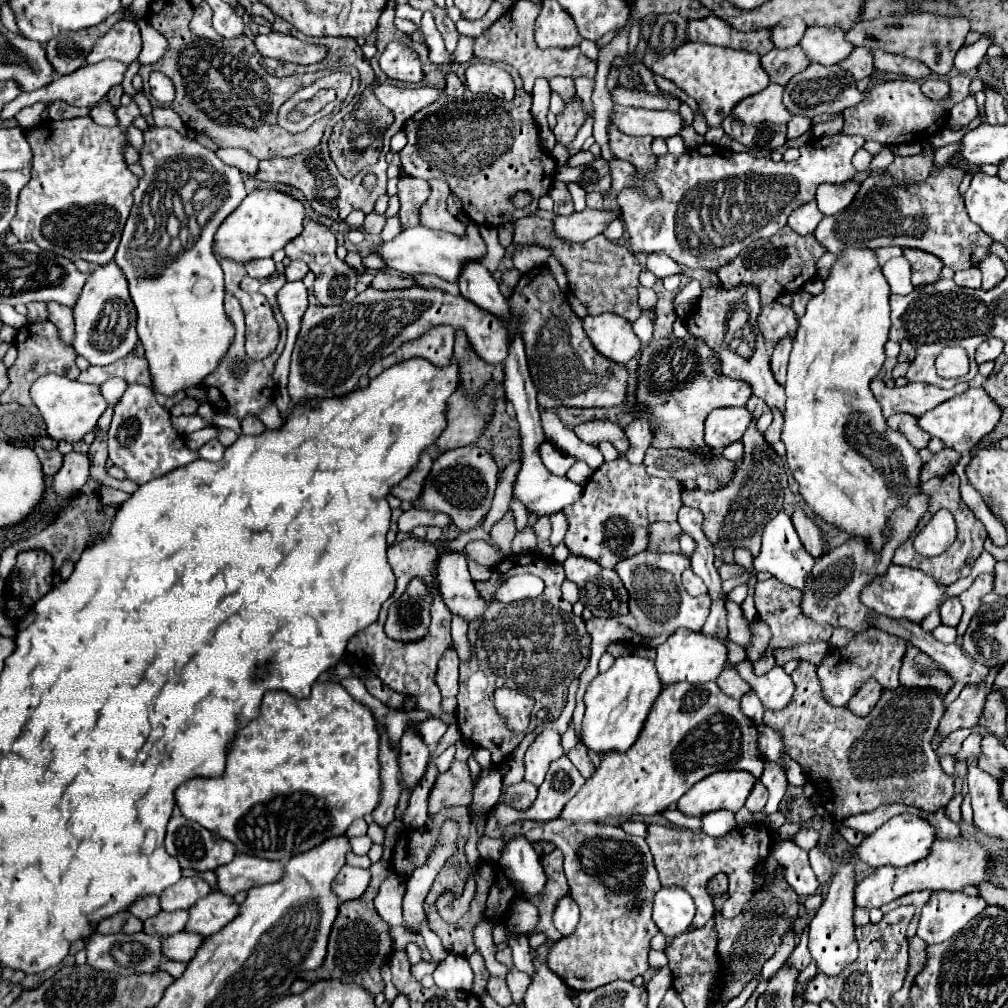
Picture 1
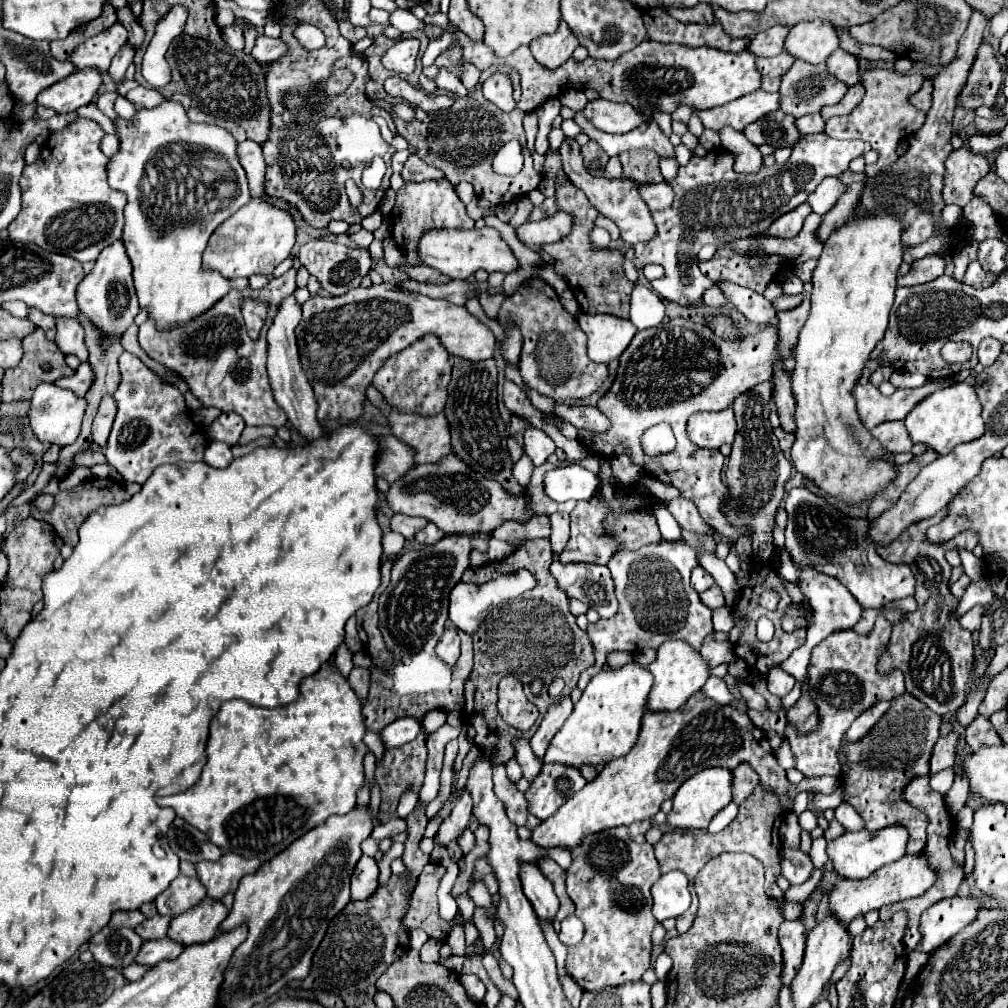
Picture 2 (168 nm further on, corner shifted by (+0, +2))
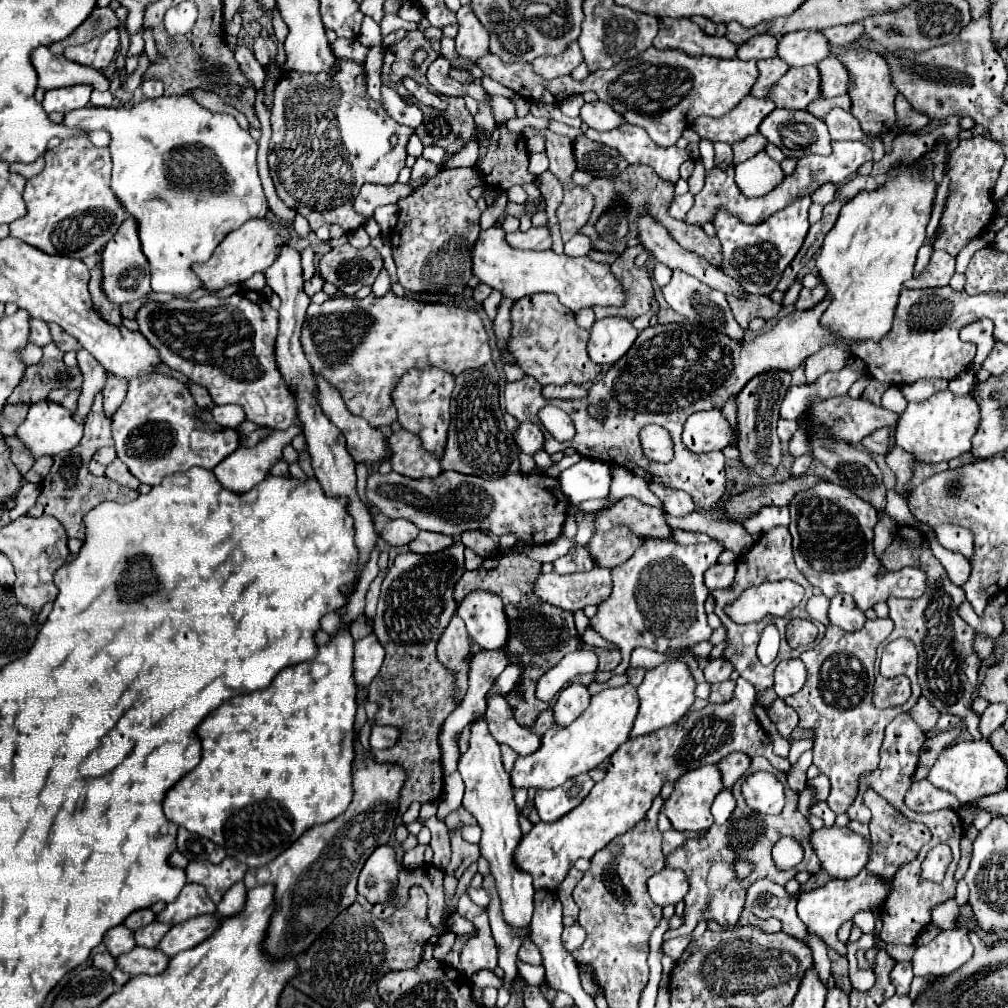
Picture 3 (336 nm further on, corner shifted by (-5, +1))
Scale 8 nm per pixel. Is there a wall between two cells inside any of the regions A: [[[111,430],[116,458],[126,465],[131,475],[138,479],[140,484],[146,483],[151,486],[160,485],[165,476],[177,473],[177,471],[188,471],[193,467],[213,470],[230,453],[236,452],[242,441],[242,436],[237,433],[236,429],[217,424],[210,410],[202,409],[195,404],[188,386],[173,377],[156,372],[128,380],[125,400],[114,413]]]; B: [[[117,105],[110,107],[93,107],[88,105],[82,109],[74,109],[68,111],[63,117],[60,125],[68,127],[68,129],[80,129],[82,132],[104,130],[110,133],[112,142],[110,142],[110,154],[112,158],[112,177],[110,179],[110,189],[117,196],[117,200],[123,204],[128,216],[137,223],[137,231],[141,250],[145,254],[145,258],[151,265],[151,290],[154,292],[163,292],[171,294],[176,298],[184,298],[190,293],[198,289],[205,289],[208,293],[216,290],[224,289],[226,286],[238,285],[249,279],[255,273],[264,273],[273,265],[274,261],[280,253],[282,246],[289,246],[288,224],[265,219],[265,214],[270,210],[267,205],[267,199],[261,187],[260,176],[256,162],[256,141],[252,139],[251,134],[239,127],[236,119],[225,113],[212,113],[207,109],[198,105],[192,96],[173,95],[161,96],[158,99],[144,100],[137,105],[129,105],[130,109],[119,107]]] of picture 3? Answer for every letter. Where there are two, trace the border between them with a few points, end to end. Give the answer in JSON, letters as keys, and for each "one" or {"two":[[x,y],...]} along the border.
{"A":"one","B":{"two":[[264,217],[253,217],[231,230],[206,260],[191,267],[204,288]]}}

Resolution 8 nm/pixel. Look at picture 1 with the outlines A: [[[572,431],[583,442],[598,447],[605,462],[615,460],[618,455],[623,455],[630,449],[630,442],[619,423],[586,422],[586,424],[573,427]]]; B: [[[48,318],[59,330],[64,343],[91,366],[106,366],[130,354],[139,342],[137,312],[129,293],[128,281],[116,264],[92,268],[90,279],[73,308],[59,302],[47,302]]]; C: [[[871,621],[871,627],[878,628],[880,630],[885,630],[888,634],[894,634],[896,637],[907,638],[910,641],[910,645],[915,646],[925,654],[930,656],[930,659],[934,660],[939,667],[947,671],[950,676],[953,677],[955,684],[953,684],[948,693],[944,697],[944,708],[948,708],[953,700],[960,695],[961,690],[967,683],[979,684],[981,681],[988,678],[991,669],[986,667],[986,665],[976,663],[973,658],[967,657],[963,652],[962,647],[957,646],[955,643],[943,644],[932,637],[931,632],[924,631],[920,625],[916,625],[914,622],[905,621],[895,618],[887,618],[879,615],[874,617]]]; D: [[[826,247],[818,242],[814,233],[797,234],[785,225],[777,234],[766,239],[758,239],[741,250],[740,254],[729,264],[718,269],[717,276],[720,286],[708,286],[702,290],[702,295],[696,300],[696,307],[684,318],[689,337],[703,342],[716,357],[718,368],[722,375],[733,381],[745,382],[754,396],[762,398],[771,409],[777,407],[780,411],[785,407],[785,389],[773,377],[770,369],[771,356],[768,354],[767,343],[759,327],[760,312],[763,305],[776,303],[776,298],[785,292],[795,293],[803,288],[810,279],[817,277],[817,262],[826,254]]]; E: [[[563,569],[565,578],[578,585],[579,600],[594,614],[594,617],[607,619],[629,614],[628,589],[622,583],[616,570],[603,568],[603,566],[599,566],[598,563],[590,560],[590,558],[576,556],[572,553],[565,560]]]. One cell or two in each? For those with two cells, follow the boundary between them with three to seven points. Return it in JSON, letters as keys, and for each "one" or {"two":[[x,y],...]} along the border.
{"A":{"two":[[595,445],[606,439],[620,453]]},"B":{"two":[[73,308],[74,332],[71,344]]},"C":"one","D":{"two":[[720,285],[731,287],[741,282],[750,283],[759,291],[762,305]]},"E":"one"}

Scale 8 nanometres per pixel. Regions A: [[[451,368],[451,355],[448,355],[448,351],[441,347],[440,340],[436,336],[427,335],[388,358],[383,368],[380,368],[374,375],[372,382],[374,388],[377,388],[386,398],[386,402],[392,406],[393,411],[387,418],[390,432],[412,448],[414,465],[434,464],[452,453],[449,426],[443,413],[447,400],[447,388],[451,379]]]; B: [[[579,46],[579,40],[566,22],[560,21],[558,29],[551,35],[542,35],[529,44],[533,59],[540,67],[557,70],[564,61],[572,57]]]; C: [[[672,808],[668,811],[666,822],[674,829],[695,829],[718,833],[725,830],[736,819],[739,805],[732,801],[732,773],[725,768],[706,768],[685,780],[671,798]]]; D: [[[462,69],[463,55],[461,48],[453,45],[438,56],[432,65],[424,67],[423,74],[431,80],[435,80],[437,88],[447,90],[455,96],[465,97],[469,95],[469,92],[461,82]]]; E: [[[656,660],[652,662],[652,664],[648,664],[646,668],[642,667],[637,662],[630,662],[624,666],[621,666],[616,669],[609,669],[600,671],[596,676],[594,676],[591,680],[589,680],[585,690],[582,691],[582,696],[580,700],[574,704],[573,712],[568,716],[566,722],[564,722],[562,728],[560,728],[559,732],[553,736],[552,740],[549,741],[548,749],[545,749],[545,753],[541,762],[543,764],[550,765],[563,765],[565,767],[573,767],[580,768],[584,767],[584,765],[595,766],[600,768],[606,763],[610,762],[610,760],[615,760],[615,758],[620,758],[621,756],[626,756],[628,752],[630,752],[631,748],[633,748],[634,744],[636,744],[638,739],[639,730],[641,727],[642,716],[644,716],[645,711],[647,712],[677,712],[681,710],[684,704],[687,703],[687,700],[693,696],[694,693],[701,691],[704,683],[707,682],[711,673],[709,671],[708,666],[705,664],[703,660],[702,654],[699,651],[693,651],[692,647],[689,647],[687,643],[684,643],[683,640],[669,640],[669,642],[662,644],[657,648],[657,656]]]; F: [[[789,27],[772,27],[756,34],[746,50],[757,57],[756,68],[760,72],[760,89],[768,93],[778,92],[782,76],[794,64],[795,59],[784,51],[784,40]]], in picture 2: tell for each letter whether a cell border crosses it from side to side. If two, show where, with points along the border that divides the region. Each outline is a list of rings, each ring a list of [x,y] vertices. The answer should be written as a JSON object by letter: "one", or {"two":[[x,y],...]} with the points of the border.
{"A":{"two":[[393,411],[398,411],[401,414],[418,414],[425,417],[442,413]]},"B":"one","C":{"two":[[732,801],[722,807],[711,818],[706,828],[707,830]]},"D":{"two":[[460,78],[443,68],[435,76],[435,79]]},"E":{"two":[[644,669],[652,676],[651,687],[644,701],[645,710]]},"F":{"two":[[785,51],[781,51],[773,56],[757,57]]}}

